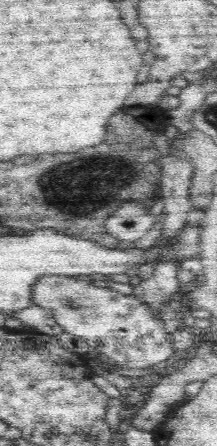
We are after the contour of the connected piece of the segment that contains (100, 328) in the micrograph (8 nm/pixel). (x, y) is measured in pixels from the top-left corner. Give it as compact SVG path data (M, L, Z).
M44 275L40 277L33 288L32 302L51 313L51 317L65 333L87 340L91 344L91 354L102 354L112 364L127 369L154 368L163 362L168 362L174 355L174 342L170 333L165 329L161 319L155 317L157 313L151 311L151 306L137 299L133 293L123 295L110 288L96 287L92 282L80 281L76 276Z

